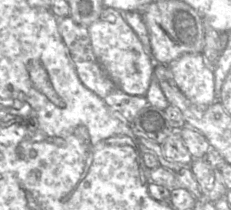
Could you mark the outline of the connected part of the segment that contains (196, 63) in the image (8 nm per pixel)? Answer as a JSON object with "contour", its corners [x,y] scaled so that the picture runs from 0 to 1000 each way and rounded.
{"contour":[[[797,257],[723,314],[779,433],[835,495],[896,510],[931,481],[922,324],[879,257]]]}

